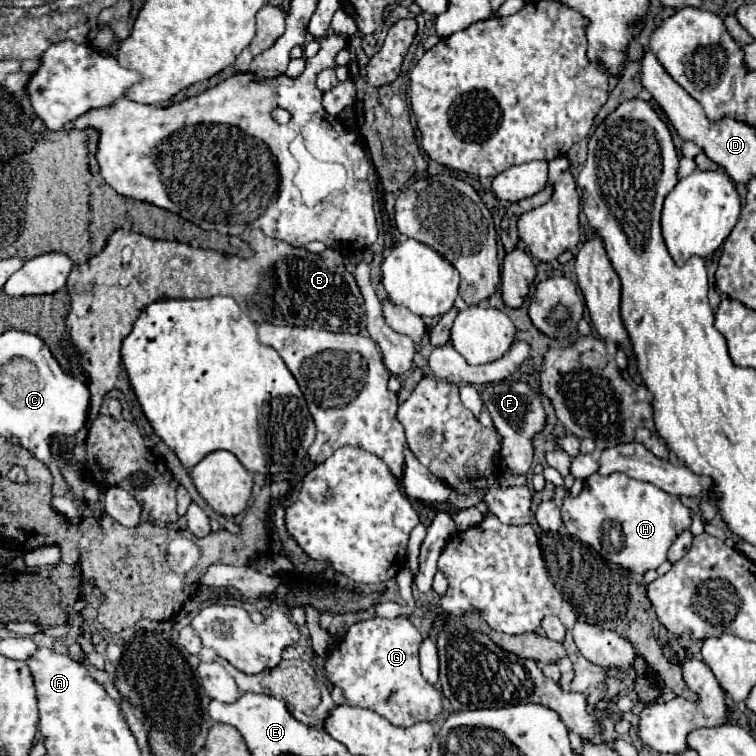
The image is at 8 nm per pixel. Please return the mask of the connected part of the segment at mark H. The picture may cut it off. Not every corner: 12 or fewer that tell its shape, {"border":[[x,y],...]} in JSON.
{"border":[[622,472],[564,494],[564,526],[644,574],[692,510]]}

